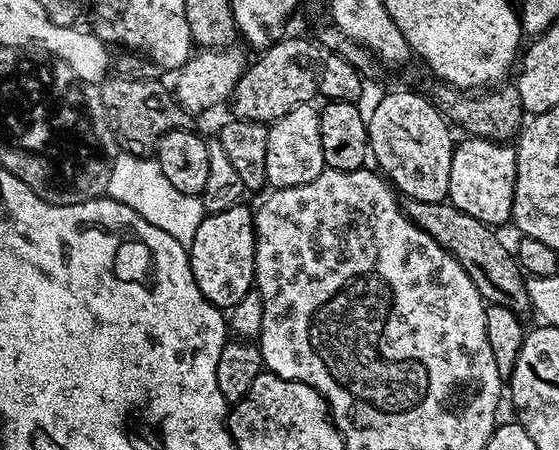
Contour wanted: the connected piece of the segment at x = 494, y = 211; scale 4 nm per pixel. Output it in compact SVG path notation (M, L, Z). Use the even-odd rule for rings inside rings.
M464 138L452 149L447 202L463 214L489 225L508 224L512 219L516 185L516 149L511 143Z

